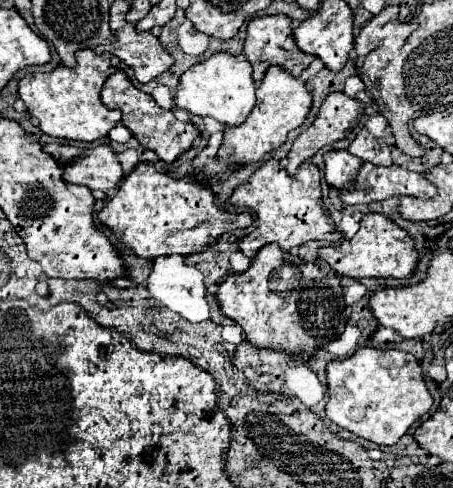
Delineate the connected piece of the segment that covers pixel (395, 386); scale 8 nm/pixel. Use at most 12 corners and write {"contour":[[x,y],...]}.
{"contour":[[417,358],[327,364],[327,418],[379,446],[433,406]]}

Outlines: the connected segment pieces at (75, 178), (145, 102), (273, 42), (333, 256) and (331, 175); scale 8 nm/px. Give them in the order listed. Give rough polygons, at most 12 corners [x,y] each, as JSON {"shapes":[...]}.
{"shapes":[[[111,146],[63,166],[69,184],[113,194],[123,170]],[[123,70],[101,100],[143,148],[173,162],[199,136],[133,86]],[[257,16],[243,54],[259,82],[269,66],[291,76],[313,62],[293,44],[291,18]],[[365,214],[345,248],[319,248],[341,276],[409,278],[409,234]],[[349,150],[325,152],[325,180],[335,188],[353,184],[361,158]]]}

